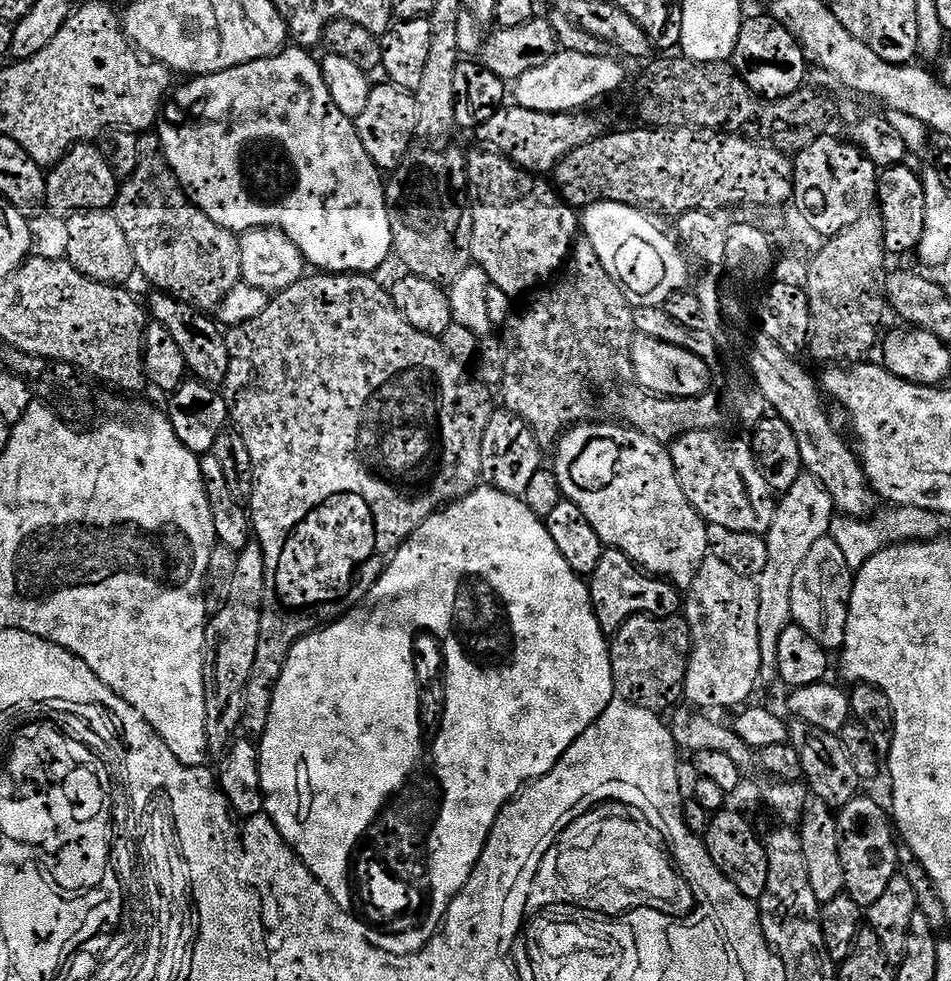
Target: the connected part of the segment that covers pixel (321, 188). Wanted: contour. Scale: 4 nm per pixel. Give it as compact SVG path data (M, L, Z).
M288 46L277 52L275 56L267 56L261 60L255 60L249 64L243 64L242 66L234 66L230 70L222 70L221 72L215 72L209 76L197 76L189 79L187 81L189 84L182 85L180 89L177 87L175 91L171 93L170 99L167 103L163 105L162 115L158 120L158 135L160 137L162 155L164 159L167 160L169 166L171 166L172 173L176 175L176 180L179 182L181 188L183 188L184 193L188 195L188 199L192 201L194 206L198 206L198 210L202 210L205 214L207 214L207 216L209 216L209 218L218 226L222 226L226 230L230 230L237 234L252 231L255 228L276 228L298 248L304 256L305 261L307 261L311 267L312 264L316 267L313 269L319 270L324 274L376 274L379 273L379 268L387 262L388 256L390 260L390 257L393 255L390 214L386 210L386 194L384 193L386 180L382 175L381 170L378 169L376 164L371 160L370 155L366 154L366 149L362 144L362 139L358 136L358 130L356 129L353 117L342 114L342 110L338 110L338 106L334 106L334 98L330 98L330 90L326 86L326 78L324 77L324 69L321 61L319 59L315 60L312 55L313 53L311 51L305 50L299 46Z

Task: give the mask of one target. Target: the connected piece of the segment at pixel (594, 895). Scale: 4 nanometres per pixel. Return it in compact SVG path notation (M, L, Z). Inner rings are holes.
M609 802L598 804L579 816L552 843L542 858L538 874L534 874L534 882L530 886L526 913L534 917L555 904L570 904L573 908L581 908L583 912L593 913L600 918L615 918L635 908L682 910L684 891L678 886L676 877L672 876L664 852L660 852L656 840L646 830L644 816L640 816L640 812L632 812L632 808L615 808Z

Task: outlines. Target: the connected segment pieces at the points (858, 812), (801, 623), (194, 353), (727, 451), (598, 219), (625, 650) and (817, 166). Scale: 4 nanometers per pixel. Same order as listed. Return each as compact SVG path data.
M858 794L845 808L839 809L840 857L844 875L844 891L854 902L867 906L878 902L878 897L890 886L890 878L898 874L896 844L898 836L890 823L889 813L876 800Z
M831 535L814 543L810 554L794 576L794 586L790 594L793 621L825 650L839 650L844 647L853 579L854 570L846 562L838 542L834 542Z
M156 290L151 294L153 296L146 300L147 311L155 323L166 326L166 330L170 330L178 350L182 350L187 371L203 384L223 385L226 370L230 366L230 358L228 357L228 338L222 331L221 325L213 317L213 321L208 317L211 315L174 299L167 292Z
M719 431L687 432L670 445L682 494L686 494L690 506L694 506L705 524L763 537L774 522L777 497L752 458L751 443L747 439L731 440L720 435L724 434Z
M599 201L583 209L579 219L598 260L633 309L661 307L675 292L689 287L689 261L685 253L669 233L668 237L662 229L656 228L656 220L651 215L618 202Z
M683 615L658 619L632 616L611 637L610 666L614 690L619 699L657 714L675 709L681 703L688 659L692 653L690 626Z
M825 134L810 142L810 146L801 147L794 156L792 169L792 197L794 206L802 212L810 226L822 237L836 236L846 230L848 226L854 226L858 218L862 218L867 212L873 211L876 204L876 181L878 169L876 163L868 159L855 144L847 139L839 140L833 134Z

